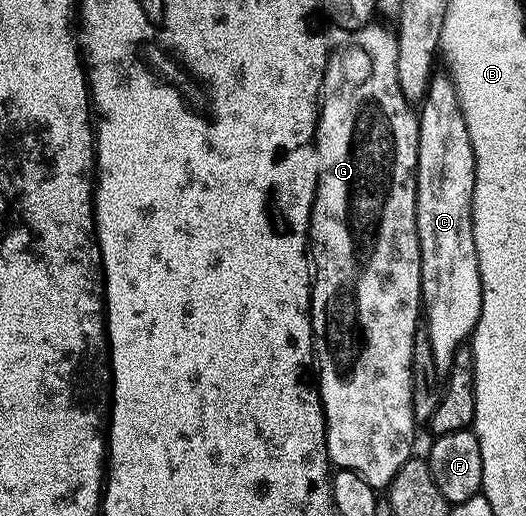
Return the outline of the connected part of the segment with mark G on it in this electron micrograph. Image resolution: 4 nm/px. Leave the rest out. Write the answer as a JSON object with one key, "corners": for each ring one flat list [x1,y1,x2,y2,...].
{"corners":[[369,24,369,25,366,25,366,26,363,26,363,28,362,28,362,29,361,29,361,30,353,30,353,31,351,31,351,33,349,33,349,34,348,34,348,35,347,35,347,37,348,37,348,43,346,43,346,44,345,44,345,46,344,46,344,47,342,47,342,48,341,48,341,50,340,50,340,51,338,51,338,52,337,52,337,54,336,54,336,51,335,51,335,53,333,53,333,54,332,54,332,55,331,55,331,57,329,57,329,60,328,60,328,67,327,67,327,68,326,68,326,72,325,72,325,73,324,73,324,88,323,88,323,91,322,91,322,101,321,101,321,103,320,103,320,119,318,119,318,120,317,120,317,121,316,121,316,141,315,141,315,144,316,144,316,151,317,151,317,152,318,152,318,184,317,184,317,185,316,185,316,199,315,199,315,200,314,200,314,204,313,204,313,205,312,205,312,223,311,223,311,224,310,224,310,228,309,228,309,229,308,229,308,237,309,237,309,239,310,239,310,266,311,266,311,269,312,269,312,270,313,270,313,271,314,271,314,273,313,273,313,275,312,275,312,309,311,309,311,311,312,311,312,349,313,349,313,351,314,351,314,366,315,366,315,369,317,369,317,368,318,368,318,369,320,369,320,378,319,378,319,374,318,374,318,389,319,389,319,391,320,391,320,403,322,403,322,404,323,404,323,406,324,406,324,423,325,423,325,424,326,424,326,432,325,432,325,433,324,433,324,435,325,435,325,436,326,436,326,444,327,444,327,445,328,445,328,461,329,461,329,463,331,463,331,465,332,465,332,466,333,466,333,467,336,467,336,468,339,468,339,469,341,469,341,470,349,470,349,471,350,471,350,472,354,472,354,473,355,473,355,474,357,474,357,475,358,475,358,476,362,476,362,480,366,480,366,484,370,484,370,485,371,485,371,486,374,486,374,487,377,487,377,488,387,488,387,487,388,487,388,486,389,486,389,484,390,484,390,483,392,483,392,481,393,481,393,480,394,480,394,476,395,476,395,475,396,475,396,473,397,473,397,472,398,472,398,468,402,468,402,464,406,464,406,460,407,460,407,459,408,459,408,458,411,458,411,457,413,457,413,454,414,454,414,450,412,450,412,441,414,441,414,440,415,440,415,438,416,438,416,430,418,430,418,424,417,424,417,422,415,422,415,421,414,421,414,420,413,420,413,418,412,418,412,377,411,377,411,376,410,376,410,348,414,348,414,332,415,332,415,331,416,331,416,329,418,329,418,323,419,323,419,322,420,322,420,321,421,321,421,318,422,318,422,303,421,303,421,300,420,300,420,245,419,245,419,244,418,244,418,228,417,228,417,227,416,227,416,165,417,165,417,164,418,164,418,136,419,136,419,135,420,135,420,120,419,120,419,117,418,117,418,114,417,114,417,111,416,111,416,110,415,110,415,109,414,109,414,106,413,106,413,103,411,103,411,102,409,102,409,101,408,101,408,97,407,97,407,96,405,96,405,95,404,95,404,90,403,90,403,89,402,89,402,88,401,88,401,86,400,86,400,81,399,81,399,80,398,80,398,34,397,34,397,31,396,31,396,30,395,30,395,29,392,29,392,30,387,30,387,28,386,28,386,27,384,27,384,26,376,26,376,25,377,25,377,24]]}

